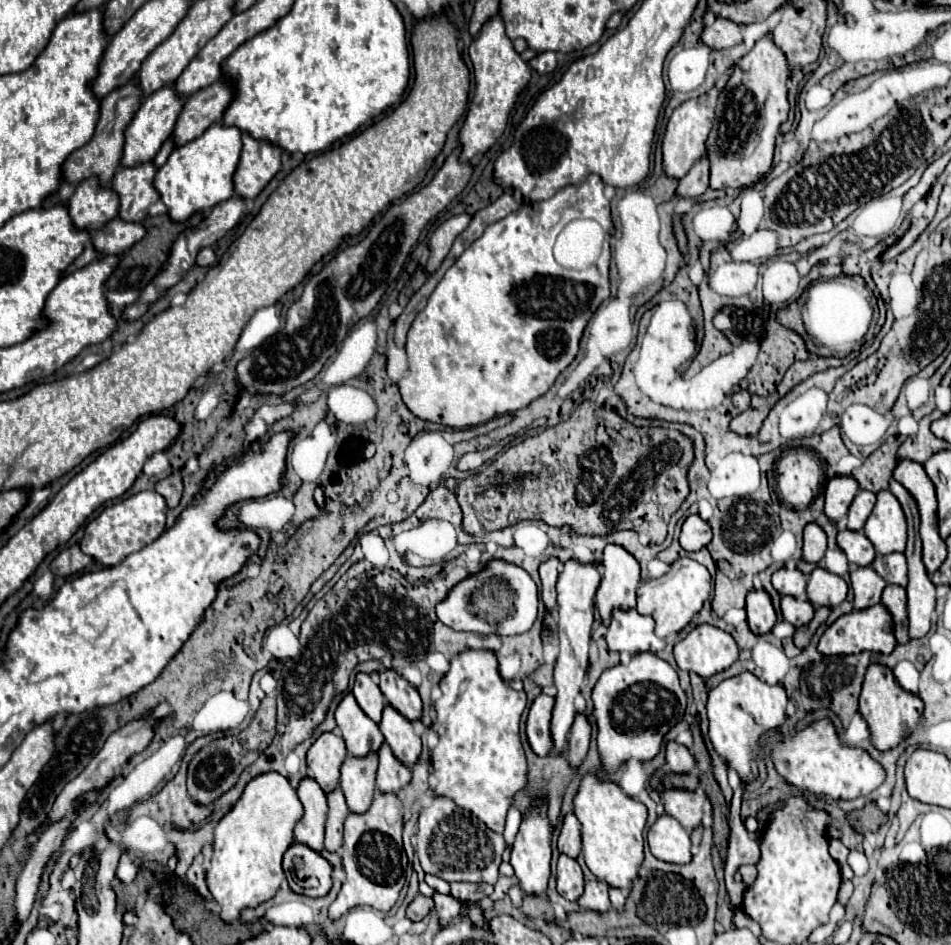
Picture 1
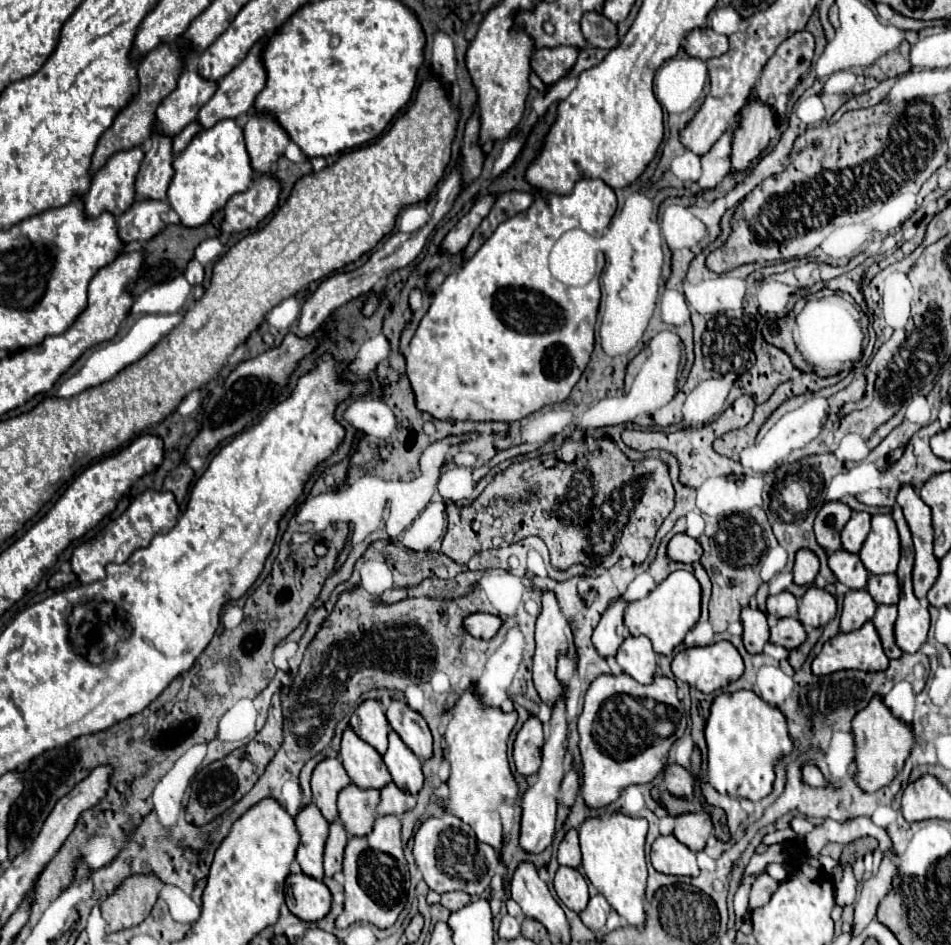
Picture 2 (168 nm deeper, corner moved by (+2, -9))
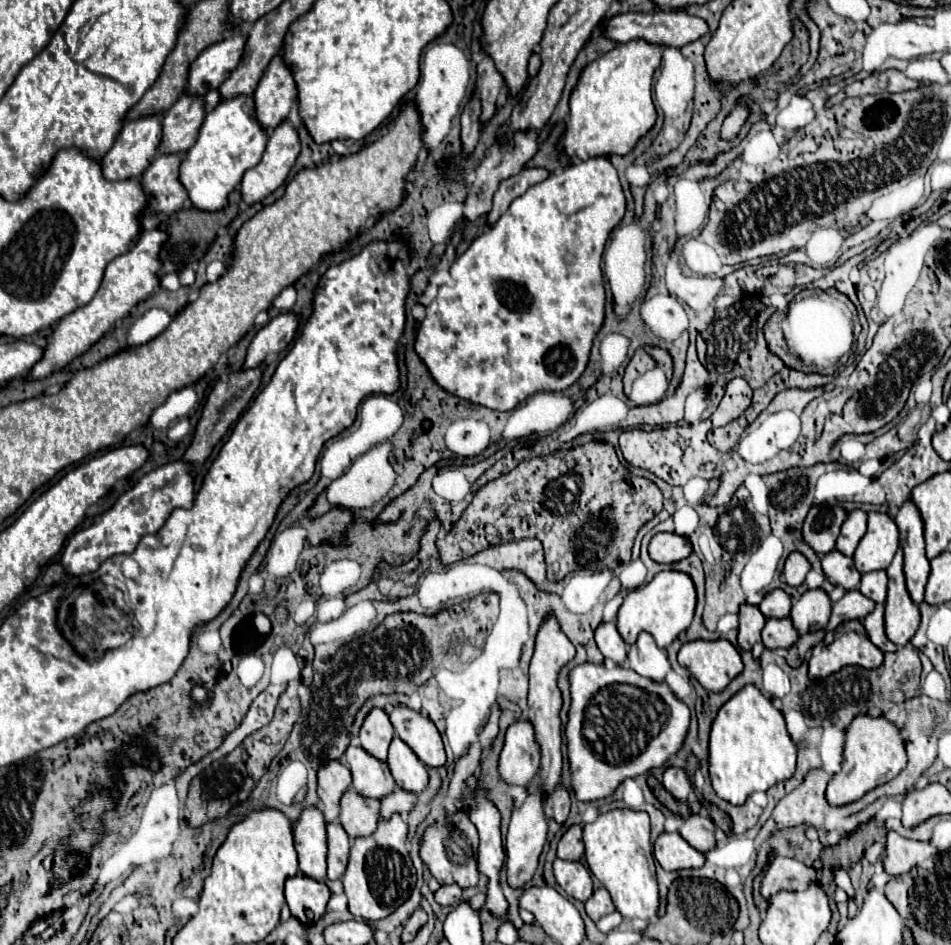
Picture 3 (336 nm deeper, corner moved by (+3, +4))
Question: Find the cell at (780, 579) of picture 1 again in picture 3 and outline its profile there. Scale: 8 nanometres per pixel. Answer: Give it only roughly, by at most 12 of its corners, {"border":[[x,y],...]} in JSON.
{"border":[[774,589],[758,607],[764,617],[788,617],[792,599]]}

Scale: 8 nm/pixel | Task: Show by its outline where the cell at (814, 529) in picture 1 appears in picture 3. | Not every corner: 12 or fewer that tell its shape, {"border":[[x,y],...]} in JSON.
{"border":[[792,551],[784,563],[788,585],[802,585],[810,561]]}

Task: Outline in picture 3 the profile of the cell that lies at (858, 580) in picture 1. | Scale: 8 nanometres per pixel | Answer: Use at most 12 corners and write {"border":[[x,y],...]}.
{"border":[[858,589],[834,603],[826,629],[842,621],[864,619],[874,601]]}

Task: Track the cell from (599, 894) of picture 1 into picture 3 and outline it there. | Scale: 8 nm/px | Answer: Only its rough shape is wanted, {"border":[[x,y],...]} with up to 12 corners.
{"border":[[604,887],[594,889],[584,903],[588,917],[596,923],[614,911],[610,893]]}

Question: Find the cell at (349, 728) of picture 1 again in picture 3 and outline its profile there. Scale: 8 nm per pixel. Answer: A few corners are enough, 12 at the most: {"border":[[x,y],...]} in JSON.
{"border":[[350,745],[352,787],[382,799],[396,789],[388,765]]}

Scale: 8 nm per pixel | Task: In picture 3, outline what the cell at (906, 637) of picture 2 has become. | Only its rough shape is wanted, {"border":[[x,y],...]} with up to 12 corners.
{"border":[[902,547],[886,573],[886,635],[906,645],[920,625],[908,597]]}

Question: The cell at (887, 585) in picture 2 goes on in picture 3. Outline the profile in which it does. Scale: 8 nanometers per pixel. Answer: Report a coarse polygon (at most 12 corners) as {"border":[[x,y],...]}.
{"border":[[886,571],[864,573],[860,591],[876,603],[886,601]]}

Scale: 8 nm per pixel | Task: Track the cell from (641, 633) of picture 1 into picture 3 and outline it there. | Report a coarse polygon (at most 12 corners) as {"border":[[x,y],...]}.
{"border":[[650,633],[628,645],[628,665],[642,677],[664,681],[666,651]]}

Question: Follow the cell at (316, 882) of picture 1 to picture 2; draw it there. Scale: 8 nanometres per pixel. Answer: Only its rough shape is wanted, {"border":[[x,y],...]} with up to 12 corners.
{"border":[[303,872],[287,878],[291,914],[317,922],[331,910],[329,888]]}

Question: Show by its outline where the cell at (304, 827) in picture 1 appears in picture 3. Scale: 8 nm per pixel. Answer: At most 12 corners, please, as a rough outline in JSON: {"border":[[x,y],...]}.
{"border":[[306,807],[294,823],[300,873],[326,881],[326,821]]}

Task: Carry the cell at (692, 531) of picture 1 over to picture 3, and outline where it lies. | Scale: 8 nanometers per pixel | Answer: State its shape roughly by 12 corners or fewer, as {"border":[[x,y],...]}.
{"border":[[656,533],[650,557],[676,563],[692,553],[688,537]]}

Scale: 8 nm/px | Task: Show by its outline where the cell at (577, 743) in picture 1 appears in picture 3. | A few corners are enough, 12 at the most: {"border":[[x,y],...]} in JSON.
{"border":[[564,785],[550,793],[550,815],[564,823],[570,813],[570,793]]}

